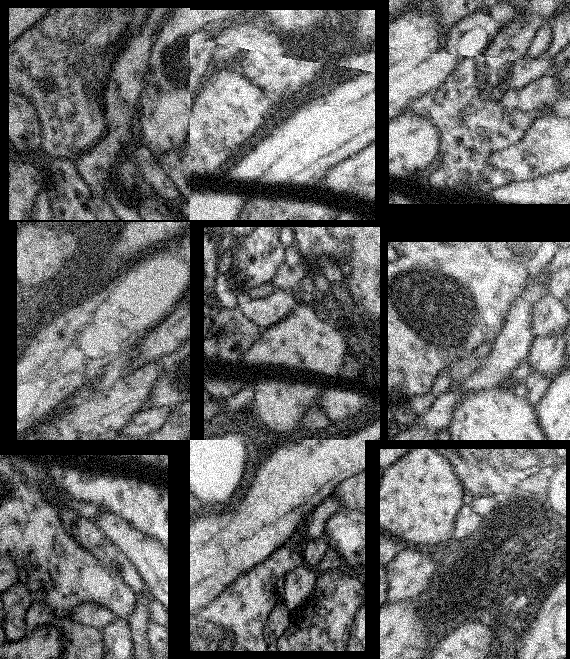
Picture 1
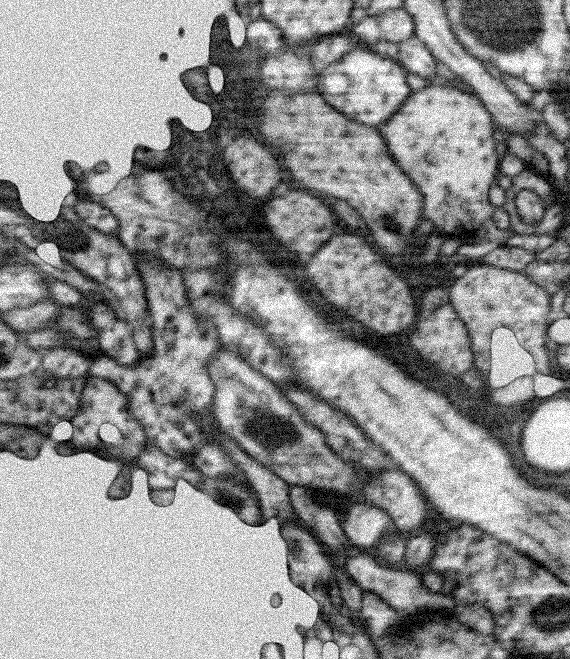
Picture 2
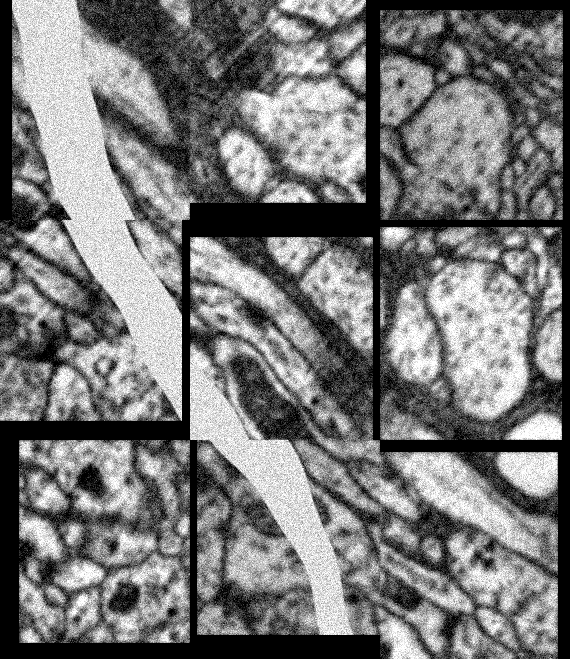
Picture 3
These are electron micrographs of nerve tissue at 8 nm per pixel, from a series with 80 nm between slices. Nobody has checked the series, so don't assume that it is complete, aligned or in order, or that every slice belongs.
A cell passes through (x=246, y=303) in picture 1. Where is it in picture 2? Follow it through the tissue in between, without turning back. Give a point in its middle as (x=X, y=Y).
(x=511, y=259)

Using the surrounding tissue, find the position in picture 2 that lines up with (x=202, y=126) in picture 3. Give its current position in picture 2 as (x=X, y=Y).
(x=207, y=139)

